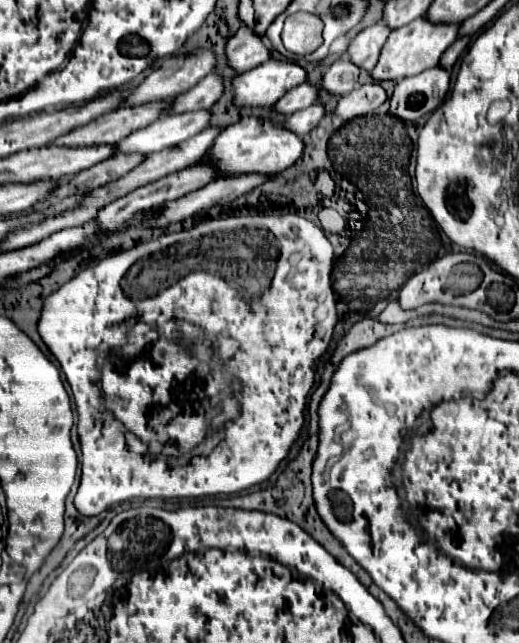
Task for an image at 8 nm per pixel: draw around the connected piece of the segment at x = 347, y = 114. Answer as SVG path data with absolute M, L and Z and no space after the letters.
M374 82L374 84L356 86L350 94L338 100L338 106L334 108L334 118L346 122L358 116L366 116L368 112L376 110L384 100L386 100L386 92L380 84Z

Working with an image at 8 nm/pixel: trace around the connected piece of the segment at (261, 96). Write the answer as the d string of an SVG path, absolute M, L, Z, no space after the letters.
M268 60L246 74L234 76L232 104L236 108L268 108L302 82L306 82L306 72L296 62Z

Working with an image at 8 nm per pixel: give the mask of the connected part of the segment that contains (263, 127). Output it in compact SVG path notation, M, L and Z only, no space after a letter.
M242 118L238 124L232 124L218 134L212 148L208 150L208 162L216 168L218 178L240 176L250 172L272 176L292 166L300 158L302 150L304 144L296 134L282 130L280 126L274 126L272 122L262 118Z

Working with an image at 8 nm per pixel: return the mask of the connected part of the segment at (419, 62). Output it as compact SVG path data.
M418 18L398 30L392 30L386 44L382 46L382 54L380 60L376 64L376 68L370 72L370 76L376 82L382 80L402 80L408 76L416 76L422 70L434 68L440 62L440 56L444 54L444 50L456 40L458 34L458 26L442 26L442 24L430 24L424 18Z

